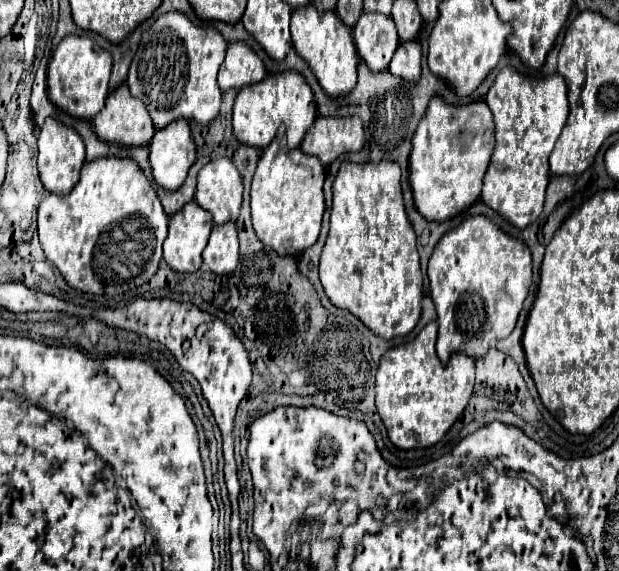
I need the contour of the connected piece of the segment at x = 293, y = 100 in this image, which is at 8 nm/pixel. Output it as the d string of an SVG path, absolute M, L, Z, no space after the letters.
M297 72L269 74L263 80L263 84L255 84L255 88L239 90L233 106L233 134L243 144L265 148L275 138L277 130L285 126L289 148L295 148L301 144L305 132L315 122L315 116L317 116L315 96L301 74Z

